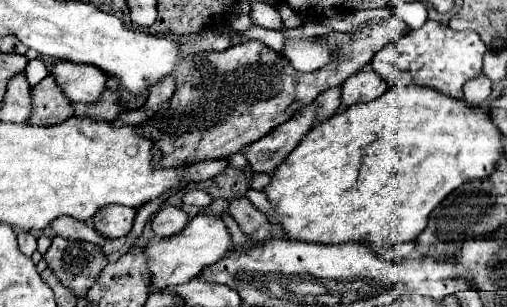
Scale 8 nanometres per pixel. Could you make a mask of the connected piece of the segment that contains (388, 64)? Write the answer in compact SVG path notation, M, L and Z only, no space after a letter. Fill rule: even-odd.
M426 21L420 29L410 31L408 35L384 45L374 55L372 69L388 83L388 87L394 87L394 81L398 83L398 77L404 73L408 75L408 83L428 85L460 99L462 85L484 73L482 61L486 51L486 45L480 41L476 33L452 33L452 29L440 27L436 21Z

